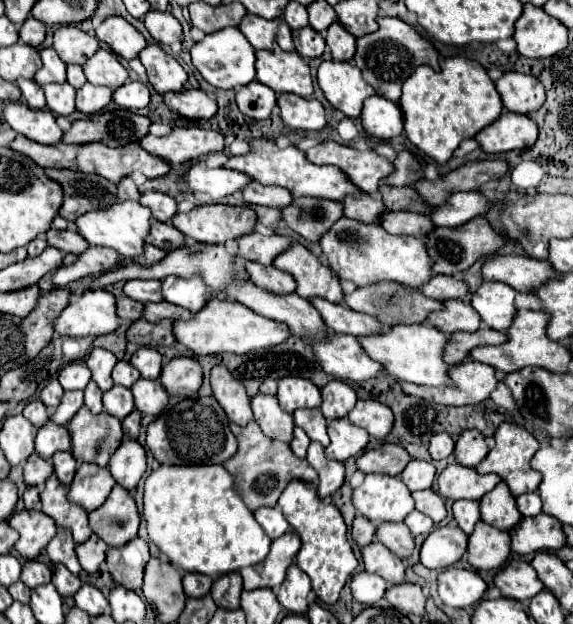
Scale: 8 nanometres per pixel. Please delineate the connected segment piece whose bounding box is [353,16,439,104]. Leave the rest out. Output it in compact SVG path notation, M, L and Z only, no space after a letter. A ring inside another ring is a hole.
M379 16L377 24L379 24L377 32L357 38L357 52L355 52L353 64L361 70L363 80L373 86L377 96L385 96L387 100L397 104L399 96L401 96L403 82L411 76L411 72L415 72L417 66L427 64L427 66L439 70L437 50L427 38L419 36L419 32L413 26L405 24L399 18Z

